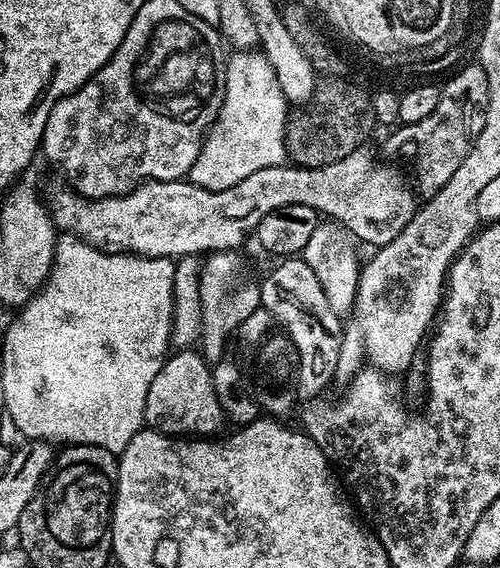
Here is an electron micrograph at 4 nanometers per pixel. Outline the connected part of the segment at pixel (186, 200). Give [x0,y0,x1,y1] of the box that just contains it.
[45,149,417,260]

